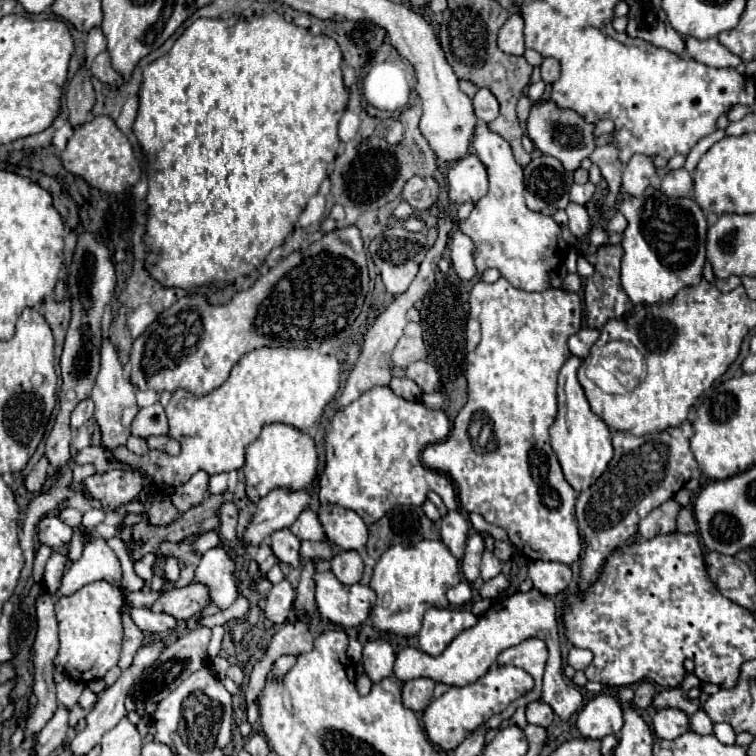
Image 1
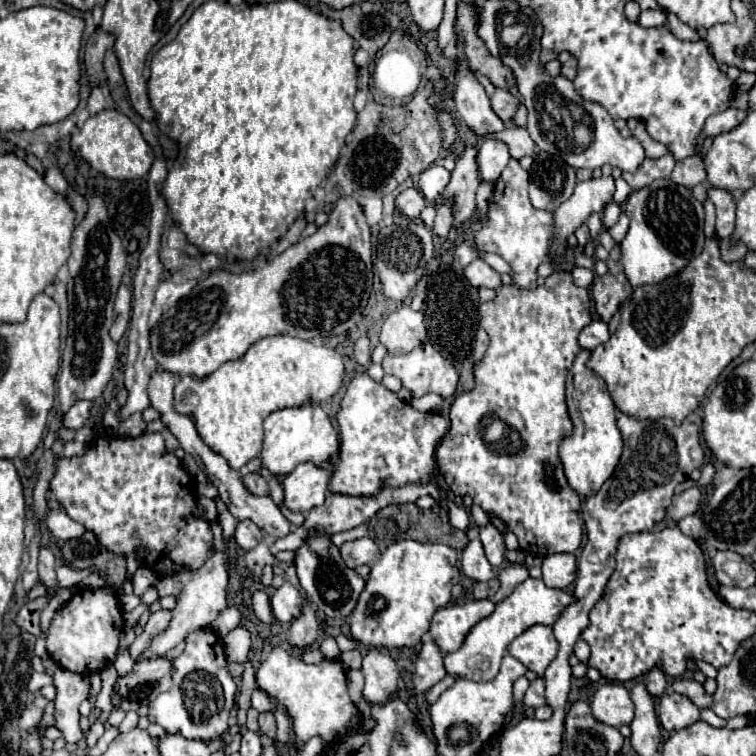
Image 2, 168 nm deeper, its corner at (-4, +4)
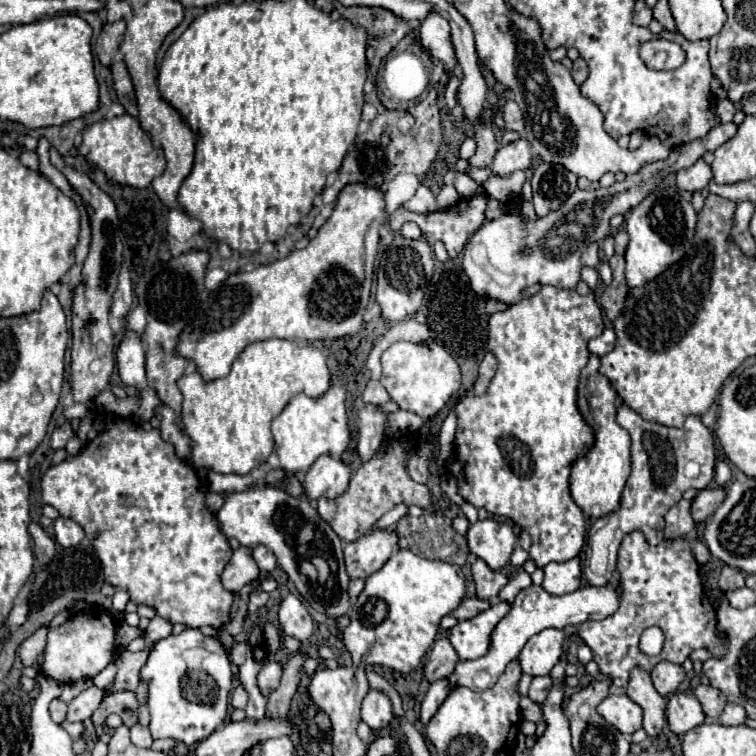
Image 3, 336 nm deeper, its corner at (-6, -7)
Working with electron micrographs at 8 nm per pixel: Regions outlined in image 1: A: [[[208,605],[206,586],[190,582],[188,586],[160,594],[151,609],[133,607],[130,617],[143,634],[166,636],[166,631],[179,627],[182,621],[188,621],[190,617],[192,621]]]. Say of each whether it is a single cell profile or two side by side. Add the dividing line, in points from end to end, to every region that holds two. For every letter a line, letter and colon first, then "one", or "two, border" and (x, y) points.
A: two, border (150, 609), (155, 612), (169, 614), (178, 624)

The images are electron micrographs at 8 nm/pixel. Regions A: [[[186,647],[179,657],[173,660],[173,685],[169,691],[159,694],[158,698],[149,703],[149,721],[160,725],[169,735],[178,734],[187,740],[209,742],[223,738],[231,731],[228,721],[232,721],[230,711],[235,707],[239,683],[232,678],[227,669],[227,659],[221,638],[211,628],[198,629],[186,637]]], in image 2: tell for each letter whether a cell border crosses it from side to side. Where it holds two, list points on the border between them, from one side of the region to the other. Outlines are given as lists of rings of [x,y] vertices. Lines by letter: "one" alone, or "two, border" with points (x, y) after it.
A: one

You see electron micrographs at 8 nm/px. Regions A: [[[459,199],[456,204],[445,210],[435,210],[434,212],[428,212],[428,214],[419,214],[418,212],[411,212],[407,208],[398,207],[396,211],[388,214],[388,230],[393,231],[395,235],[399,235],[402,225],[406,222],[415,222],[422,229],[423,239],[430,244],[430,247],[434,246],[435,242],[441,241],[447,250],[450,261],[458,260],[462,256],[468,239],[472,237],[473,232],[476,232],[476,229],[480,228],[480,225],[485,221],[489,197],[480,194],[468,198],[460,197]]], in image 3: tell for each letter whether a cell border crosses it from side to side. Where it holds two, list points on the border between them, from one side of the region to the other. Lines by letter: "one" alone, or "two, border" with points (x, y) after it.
A: one

